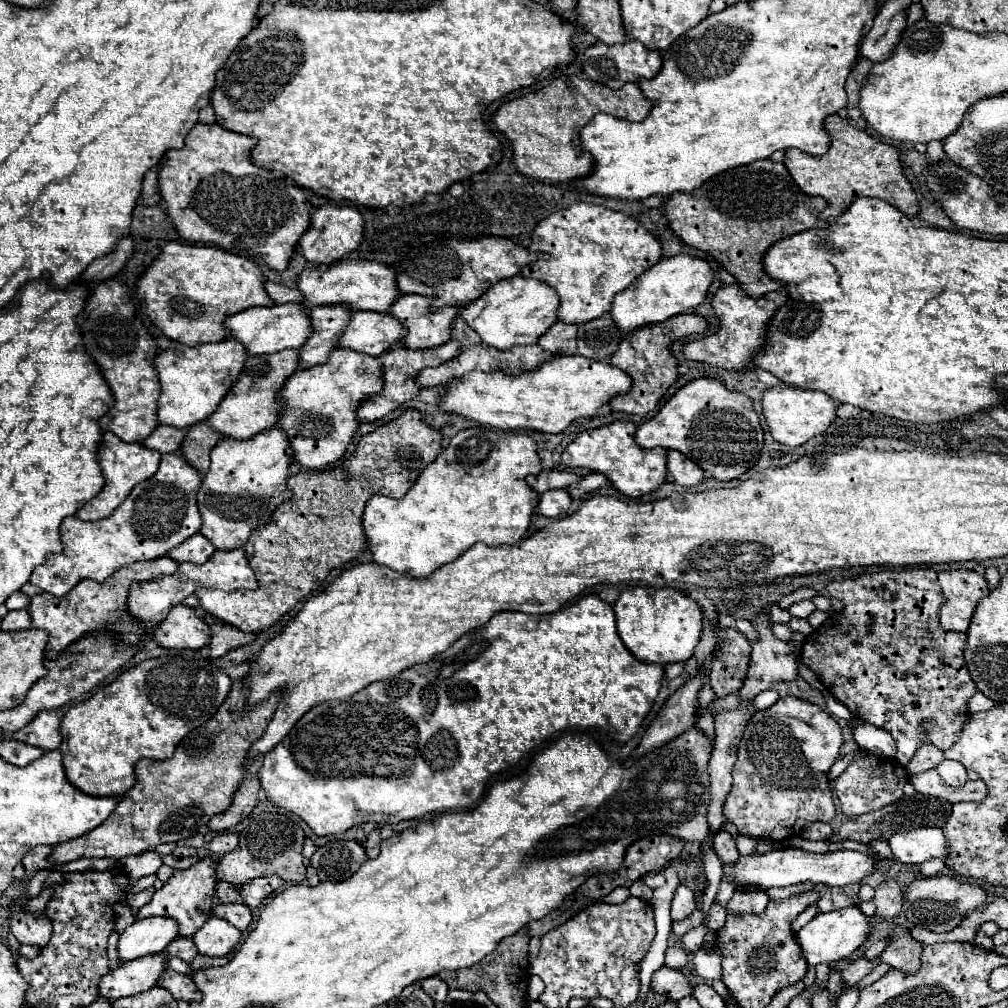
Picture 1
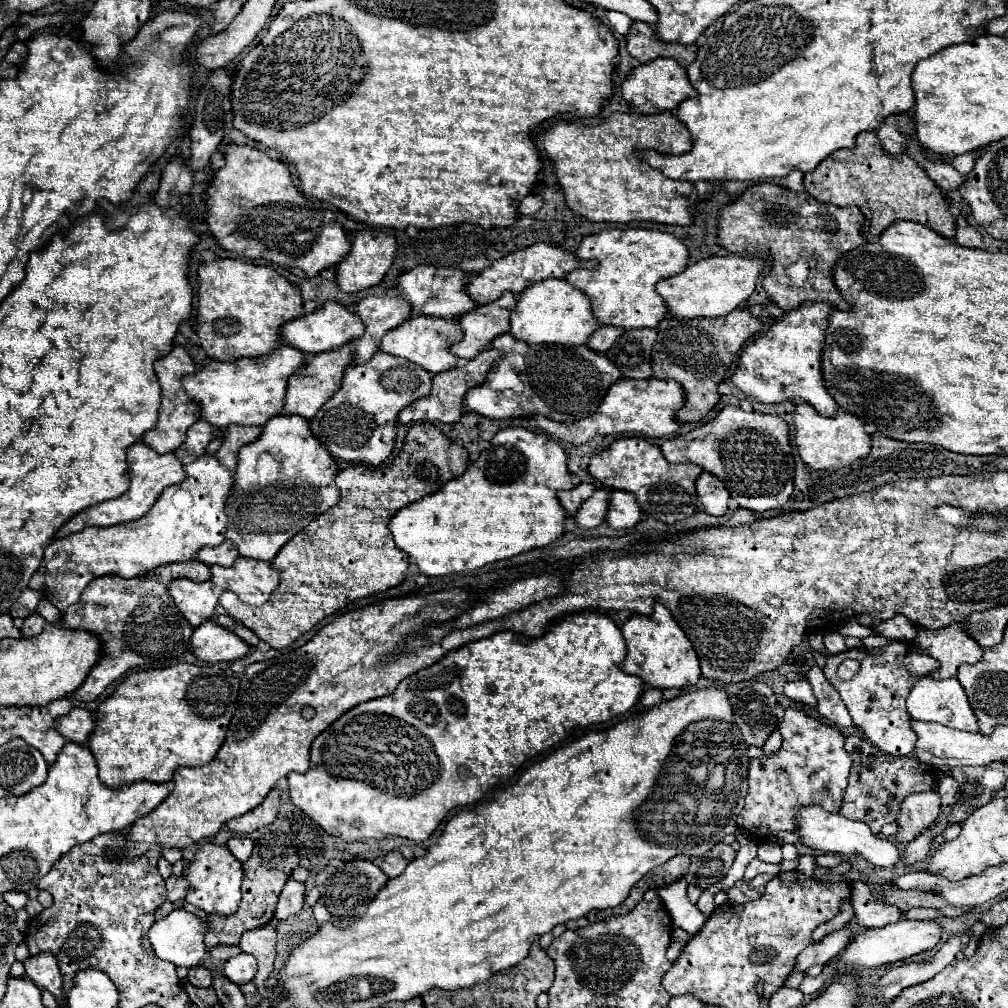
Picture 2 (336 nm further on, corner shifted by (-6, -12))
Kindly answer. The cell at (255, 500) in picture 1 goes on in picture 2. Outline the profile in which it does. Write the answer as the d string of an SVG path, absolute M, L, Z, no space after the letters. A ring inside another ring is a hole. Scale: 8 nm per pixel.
M274 416L274 418L270 418L266 422L260 438L256 442L250 442L248 446L242 446L240 452L238 452L238 468L236 468L236 474L234 474L234 488L232 488L232 494L228 498L228 506L226 506L228 516L232 518L232 522L228 522L228 528L226 528L226 538L236 546L240 556L270 562L278 554L278 550L294 534L298 534L318 514L326 512L330 506L334 506L338 502L338 490L334 486L336 472L338 472L336 460L318 444L316 438L312 438L308 422L304 418L300 418L300 416ZM304 484L306 484L306 488L310 486L308 498L304 494L306 492ZM254 492L262 492L268 498L270 504L268 502L264 504L268 510L262 510L264 508L262 504L252 504ZM236 496L242 498L240 500L242 504L240 504L238 510L236 510L236 504L238 504Z

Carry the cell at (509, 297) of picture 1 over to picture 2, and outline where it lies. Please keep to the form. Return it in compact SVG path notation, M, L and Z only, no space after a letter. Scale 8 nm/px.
M566 280L534 282L516 296L516 306L510 314L512 336L528 344L586 344L596 328L598 322L594 322L590 298Z

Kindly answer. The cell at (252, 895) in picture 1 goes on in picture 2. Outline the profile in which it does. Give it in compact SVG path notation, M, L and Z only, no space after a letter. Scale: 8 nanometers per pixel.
M290 878L286 882L282 894L280 894L274 918L276 920L286 920L288 916L298 914L302 910L302 906L304 906L304 892L306 892L306 884L296 882L296 880Z

